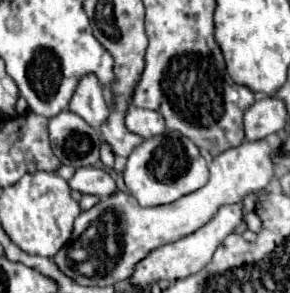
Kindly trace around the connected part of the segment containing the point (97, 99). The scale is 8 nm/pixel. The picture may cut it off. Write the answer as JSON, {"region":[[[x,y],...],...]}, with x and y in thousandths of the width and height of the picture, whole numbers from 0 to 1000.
{"region":[[[303,249],[276,270],[241,345],[241,379],[297,406],[297,420],[310,420],[324,440],[338,440],[372,399],[366,324],[324,249]]]}

